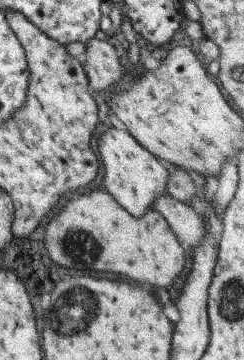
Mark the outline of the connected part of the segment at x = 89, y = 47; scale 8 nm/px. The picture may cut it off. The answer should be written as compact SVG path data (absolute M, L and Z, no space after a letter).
M95 37L85 40L83 44L84 52L80 59L88 80L87 89L90 92L107 92L122 80L124 74L116 49L107 40Z

